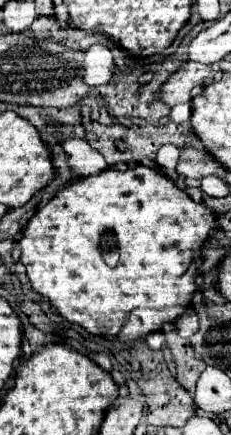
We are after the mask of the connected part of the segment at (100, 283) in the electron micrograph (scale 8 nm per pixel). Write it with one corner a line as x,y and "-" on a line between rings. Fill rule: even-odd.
144,165
128,167
126,171
108,167
98,175
76,179
60,189
30,217
16,245
34,291
48,297
66,321
82,325
92,335
134,341
152,331
160,331
164,323
176,321
190,305
192,293
197,289
197,267
194,263
190,265
190,261
214,225
214,211
194,203
184,189
176,187
160,171
-
114,249
120,259
110,267
104,255

